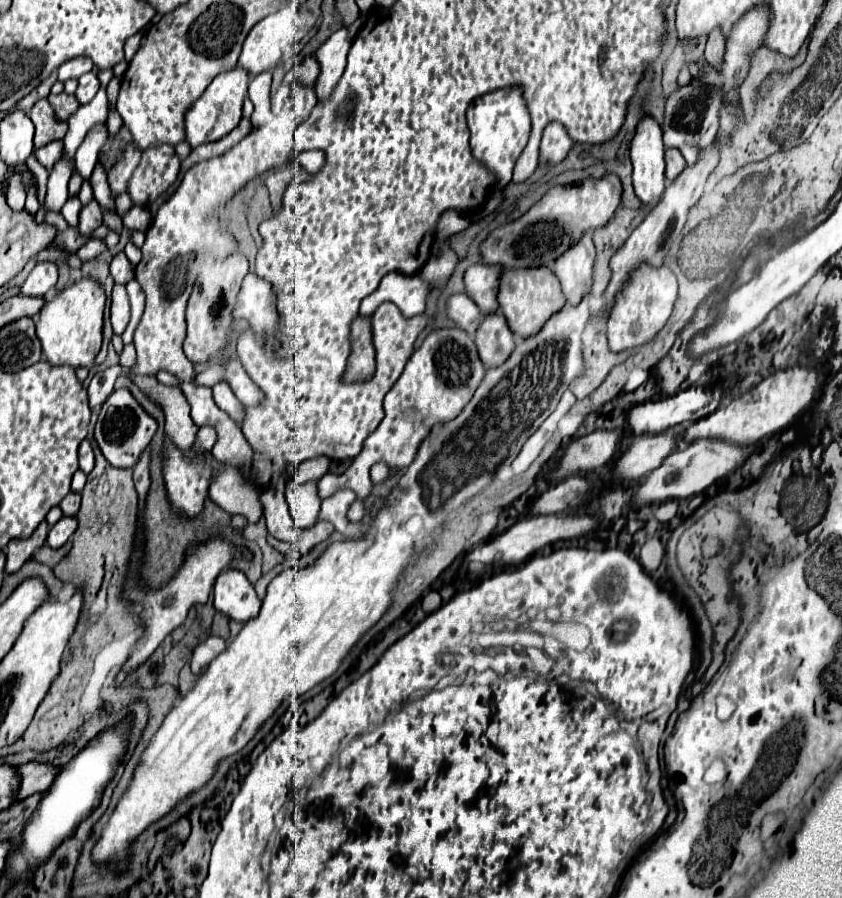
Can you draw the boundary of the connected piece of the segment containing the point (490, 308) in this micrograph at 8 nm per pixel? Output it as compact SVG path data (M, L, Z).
M475 263L465 271L465 293L477 303L481 313L497 311L497 285L499 285L499 267L489 267L485 263Z

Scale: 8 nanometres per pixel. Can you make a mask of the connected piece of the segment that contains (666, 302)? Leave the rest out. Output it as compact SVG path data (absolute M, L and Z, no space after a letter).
M649 263L637 265L637 269L633 269L629 279L625 281L625 287L615 295L615 305L611 307L611 317L607 321L609 349L617 353L651 341L669 319L675 299L677 299L677 279L665 265L661 267L649 267Z

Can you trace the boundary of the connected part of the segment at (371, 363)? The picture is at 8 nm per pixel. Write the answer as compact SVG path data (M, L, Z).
M357 315L351 327L351 355L347 359L347 369L343 375L345 383L363 383L375 371L375 347L373 331L369 327L367 315Z

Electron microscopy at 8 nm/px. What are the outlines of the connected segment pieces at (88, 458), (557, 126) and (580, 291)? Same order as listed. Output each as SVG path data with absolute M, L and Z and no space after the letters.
M87 439L79 445L79 469L83 473L91 473L91 469L93 469L93 449Z
M549 123L547 131L543 131L539 159L547 161L547 167L551 167L559 163L571 147L573 147L573 141L569 139L565 127L561 123Z
M581 235L581 239L573 243L573 247L569 247L555 261L555 275L561 281L563 293L569 303L579 303L585 291L591 287L593 261L595 261L595 247L591 235Z

